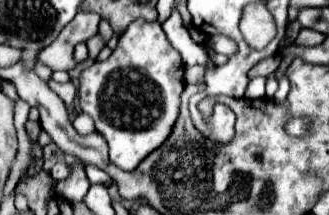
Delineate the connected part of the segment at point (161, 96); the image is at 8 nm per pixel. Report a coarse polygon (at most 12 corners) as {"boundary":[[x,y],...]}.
{"boundary":[[135,20],[79,76],[109,158],[135,170],[171,134],[183,60]]}

